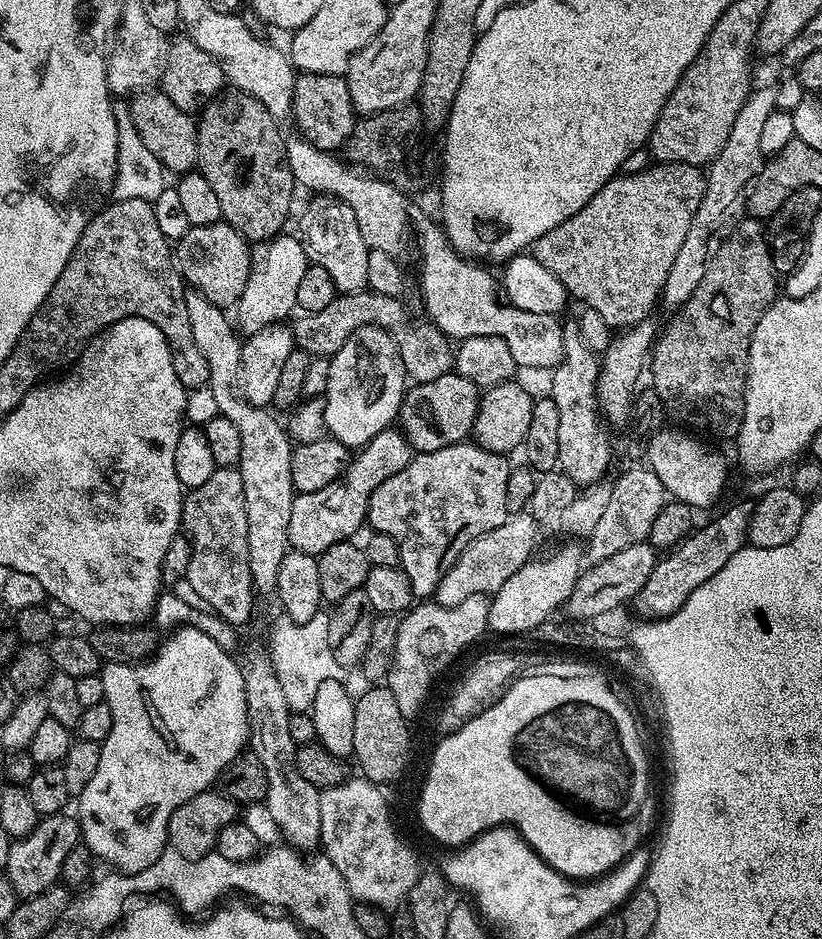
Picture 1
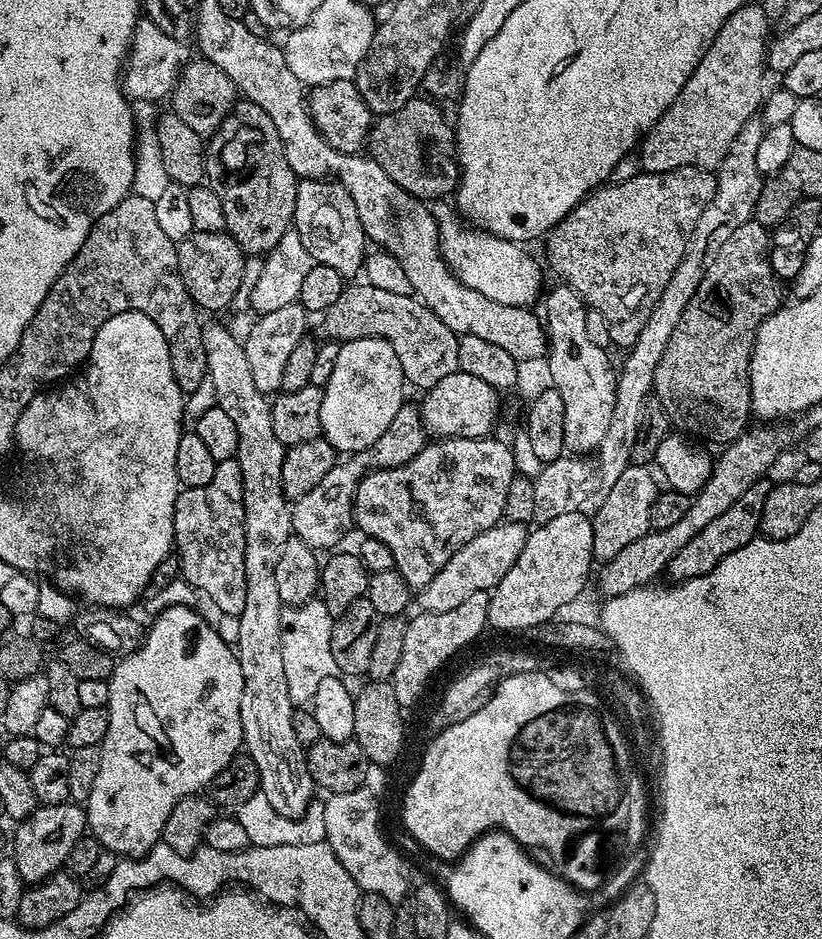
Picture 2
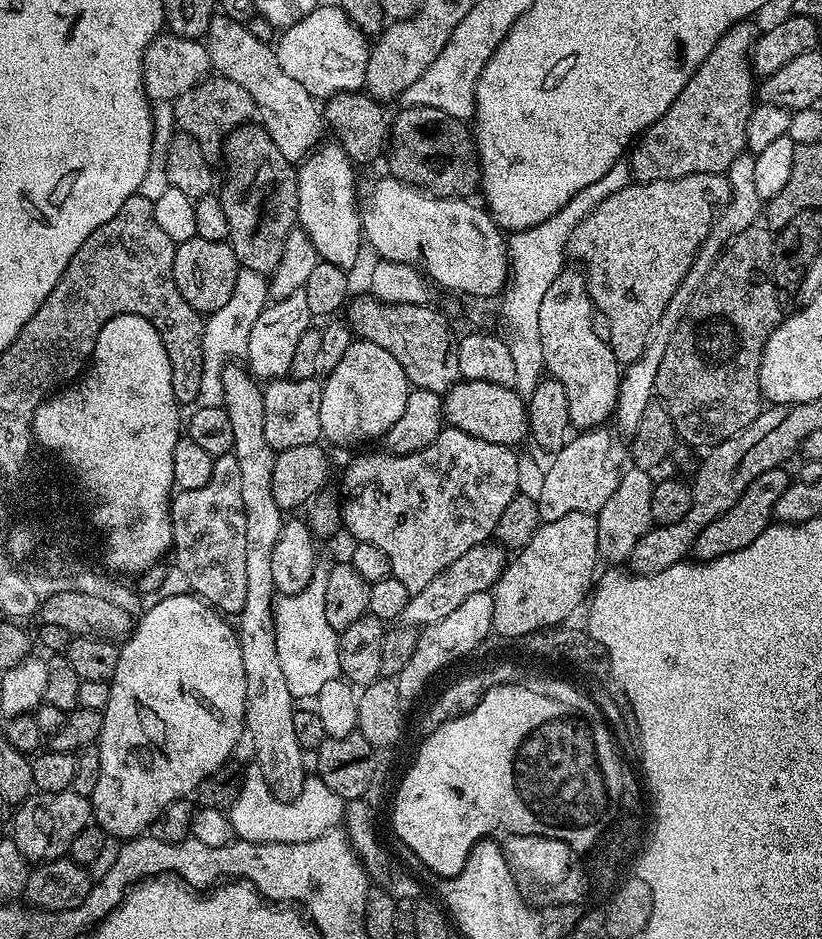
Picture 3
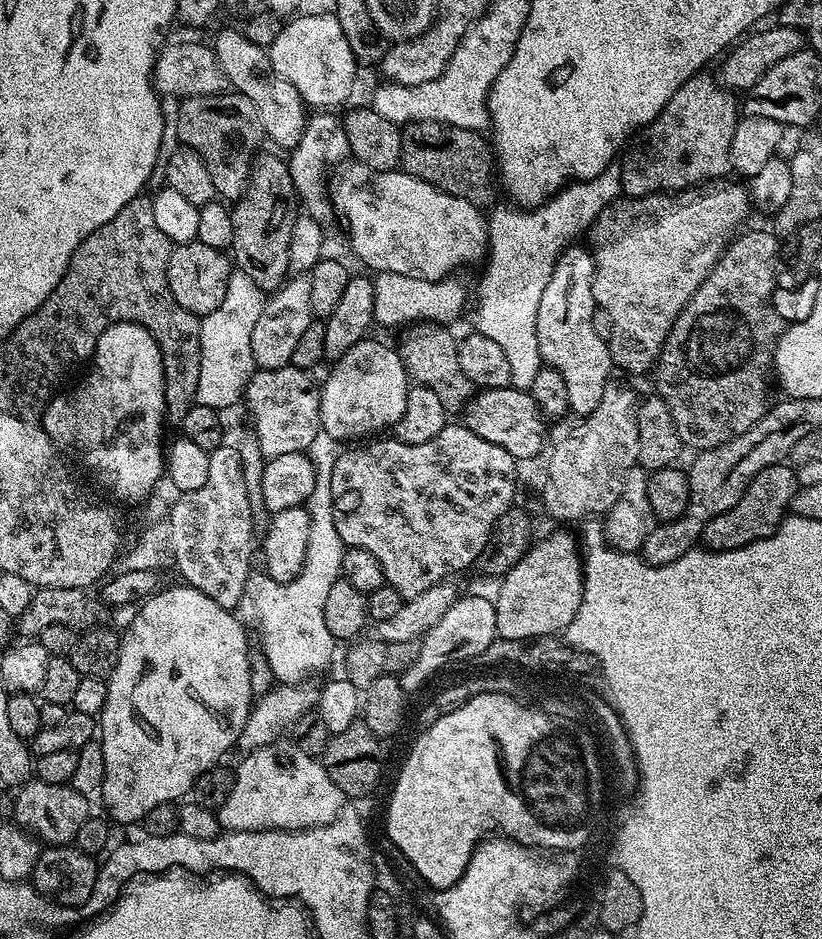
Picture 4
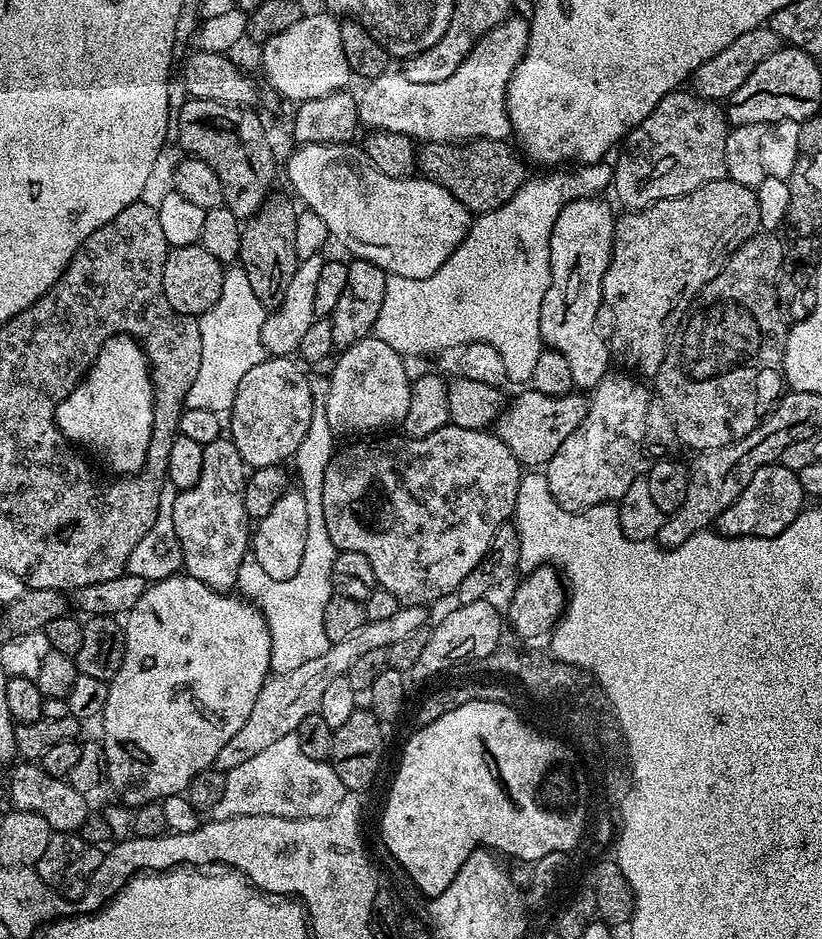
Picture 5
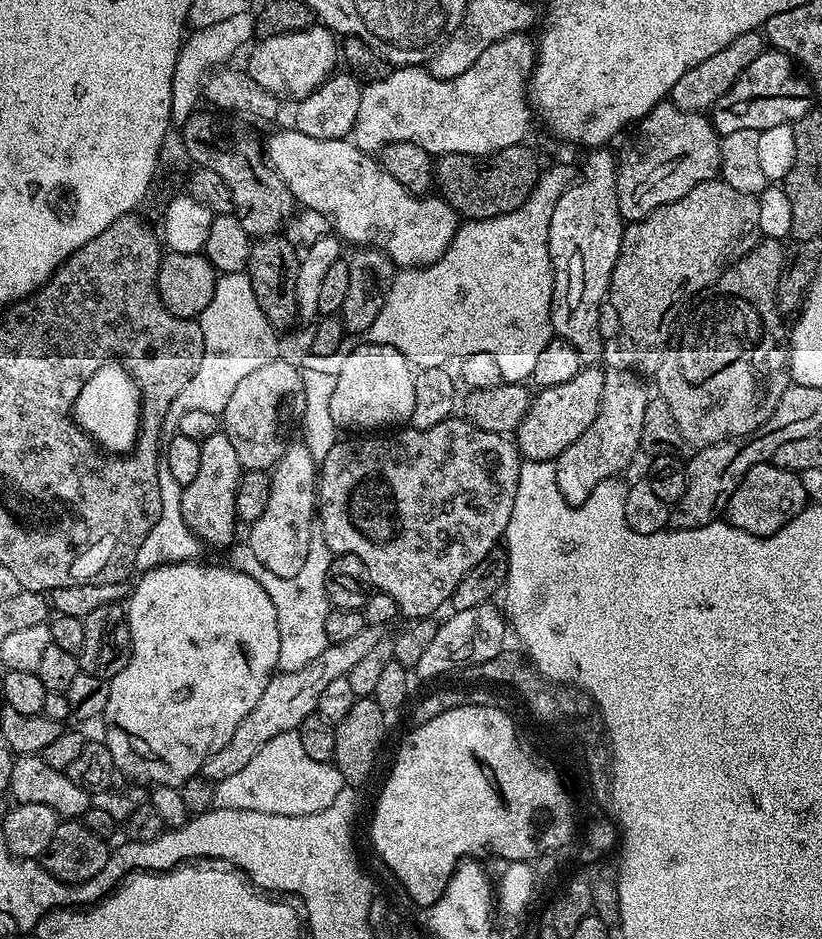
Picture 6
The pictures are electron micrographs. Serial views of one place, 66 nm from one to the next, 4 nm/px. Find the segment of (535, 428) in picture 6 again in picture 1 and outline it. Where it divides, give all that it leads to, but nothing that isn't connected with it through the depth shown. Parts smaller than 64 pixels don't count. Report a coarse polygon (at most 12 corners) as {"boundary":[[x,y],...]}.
{"boundary":[[454,370],[405,391],[417,453],[467,441],[481,389]]}

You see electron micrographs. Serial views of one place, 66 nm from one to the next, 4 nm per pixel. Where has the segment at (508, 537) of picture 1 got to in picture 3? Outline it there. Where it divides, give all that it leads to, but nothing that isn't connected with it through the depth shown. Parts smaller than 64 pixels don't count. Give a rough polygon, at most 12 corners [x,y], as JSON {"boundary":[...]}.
{"boundary":[[485,542],[409,595],[403,623],[420,630],[489,591],[505,549]]}

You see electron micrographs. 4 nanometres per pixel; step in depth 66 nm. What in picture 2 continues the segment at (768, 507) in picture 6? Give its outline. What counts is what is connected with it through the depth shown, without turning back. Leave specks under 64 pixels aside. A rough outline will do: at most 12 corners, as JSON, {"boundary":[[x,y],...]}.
{"boundary":[[771,479],[694,534],[668,563],[679,582],[710,574],[757,539]]}

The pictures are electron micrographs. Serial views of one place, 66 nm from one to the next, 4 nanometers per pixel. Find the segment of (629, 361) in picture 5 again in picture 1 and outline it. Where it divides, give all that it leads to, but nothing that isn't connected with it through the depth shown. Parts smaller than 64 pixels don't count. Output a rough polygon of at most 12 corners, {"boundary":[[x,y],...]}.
{"boundary":[[617,174],[530,255],[612,330],[649,319],[703,197]]}

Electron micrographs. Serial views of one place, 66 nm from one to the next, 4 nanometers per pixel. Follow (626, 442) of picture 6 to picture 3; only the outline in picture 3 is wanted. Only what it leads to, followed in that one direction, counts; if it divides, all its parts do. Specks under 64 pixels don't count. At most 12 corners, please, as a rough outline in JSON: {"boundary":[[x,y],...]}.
{"boundary":[[604,426],[573,435],[536,491],[543,523],[596,514],[626,448]]}

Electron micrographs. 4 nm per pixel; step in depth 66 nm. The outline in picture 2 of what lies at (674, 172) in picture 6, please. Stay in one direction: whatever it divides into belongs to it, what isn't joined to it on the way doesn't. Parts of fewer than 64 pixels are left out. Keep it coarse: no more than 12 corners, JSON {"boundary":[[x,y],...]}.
{"boundary":[[734,10],[639,145],[716,170],[761,111],[768,12]]}

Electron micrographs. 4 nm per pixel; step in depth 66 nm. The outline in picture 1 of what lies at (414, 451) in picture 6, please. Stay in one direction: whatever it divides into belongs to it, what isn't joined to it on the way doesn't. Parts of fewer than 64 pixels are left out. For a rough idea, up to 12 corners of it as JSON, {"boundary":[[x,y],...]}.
{"boundary":[[413,455],[370,494],[413,597],[506,522],[507,455]]}

